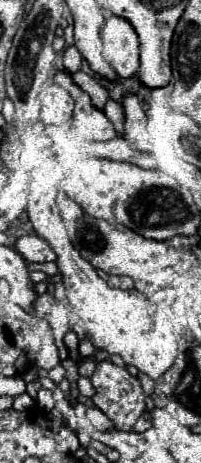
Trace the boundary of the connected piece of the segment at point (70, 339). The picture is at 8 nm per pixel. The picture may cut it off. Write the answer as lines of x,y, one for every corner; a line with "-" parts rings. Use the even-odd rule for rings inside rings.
69,330
64,337
64,343
69,350
69,357
74,361
79,361
79,340
76,333
72,330

